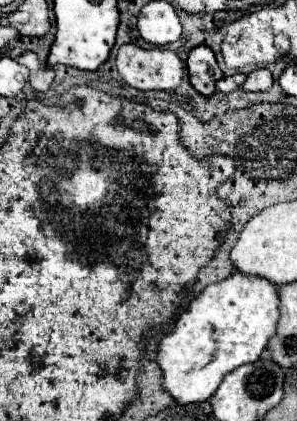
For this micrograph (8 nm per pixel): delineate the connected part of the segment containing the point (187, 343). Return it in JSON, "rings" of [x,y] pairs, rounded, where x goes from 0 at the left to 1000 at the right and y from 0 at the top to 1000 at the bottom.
{"rings":[[[785,648],[737,672],[697,677],[609,743],[589,781],[535,815],[529,862],[549,876],[556,929],[609,962],[697,952],[771,881],[872,853],[926,791],[933,753],[933,682],[892,658]]]}

